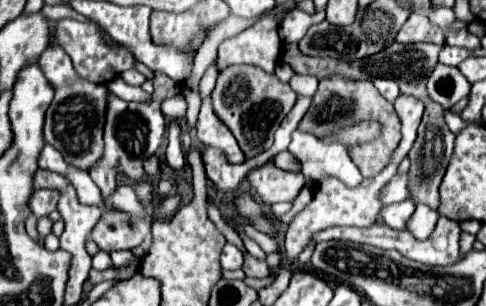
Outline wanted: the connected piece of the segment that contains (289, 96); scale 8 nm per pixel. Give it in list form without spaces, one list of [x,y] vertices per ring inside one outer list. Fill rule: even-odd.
[[[243,66],[243,68],[227,68],[227,72],[219,74],[211,98],[213,110],[219,116],[219,120],[237,138],[245,156],[253,158],[255,154],[265,152],[273,144],[273,134],[279,128],[281,120],[295,106],[297,94],[291,90],[289,84],[277,80],[277,76],[267,76],[259,72],[259,68]]]

